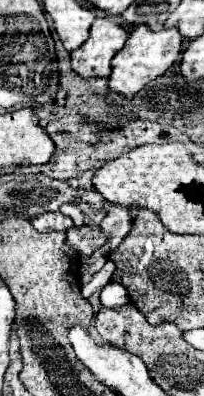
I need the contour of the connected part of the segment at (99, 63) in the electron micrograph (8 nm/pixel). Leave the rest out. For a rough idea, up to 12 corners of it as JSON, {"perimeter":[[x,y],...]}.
{"perimeter":[[98,17],[70,53],[80,77],[108,77],[128,29]]}

